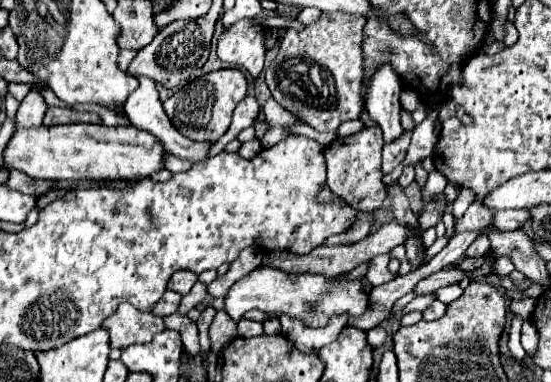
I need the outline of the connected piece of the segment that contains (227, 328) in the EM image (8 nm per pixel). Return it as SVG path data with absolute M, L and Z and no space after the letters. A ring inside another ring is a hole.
M217 311L209 327L208 335L211 341L211 349L217 354L239 336L236 323L225 311Z

